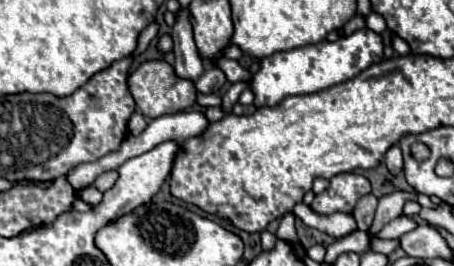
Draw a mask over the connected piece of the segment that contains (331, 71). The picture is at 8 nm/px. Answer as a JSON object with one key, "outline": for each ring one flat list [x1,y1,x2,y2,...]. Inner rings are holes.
{"outline":[[369,28,357,30,351,36,339,38,335,42,319,42,313,46,277,52,261,60,259,72,255,72,251,80,251,90,255,94,255,106,275,106,283,98,293,94,315,94,329,86,347,82,355,78,359,72,367,70,383,56,383,42,381,36]]}

